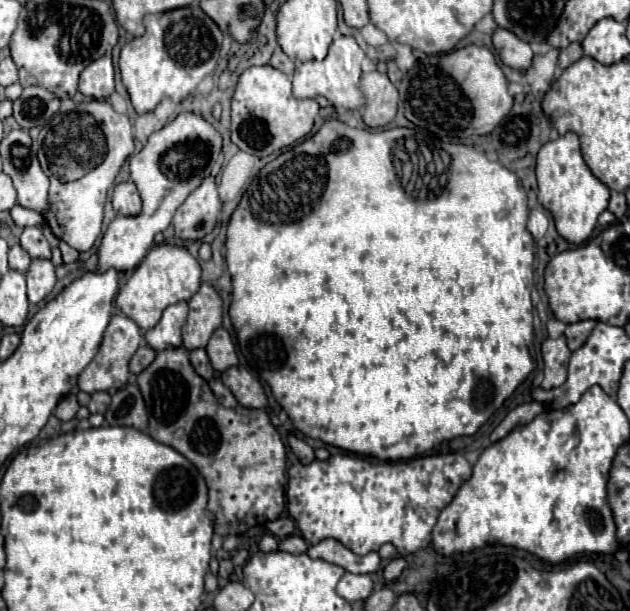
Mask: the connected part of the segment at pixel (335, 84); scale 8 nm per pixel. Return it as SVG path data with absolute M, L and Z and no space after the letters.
M338 36L330 50L328 56L318 62L318 60L310 60L310 62L302 62L296 72L294 72L294 96L296 98L316 98L316 96L324 96L330 100L330 104L334 108L346 108L346 110L356 110L364 106L364 96L358 88L358 80L360 80L360 66L362 60L366 58L364 50L356 44L356 40L352 36Z

